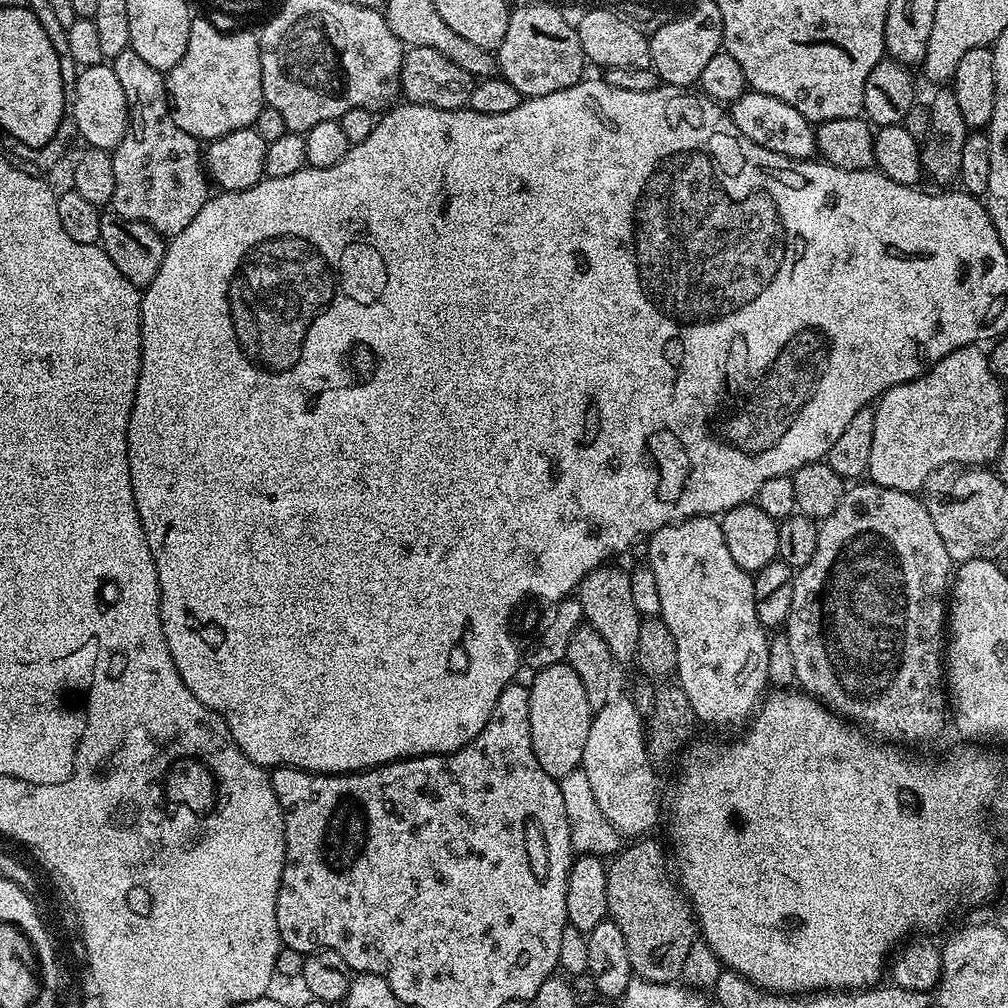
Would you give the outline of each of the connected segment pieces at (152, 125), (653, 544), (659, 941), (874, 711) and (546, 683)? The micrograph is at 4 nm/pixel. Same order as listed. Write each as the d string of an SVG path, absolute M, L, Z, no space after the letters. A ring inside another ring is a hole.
M130 46L110 63L128 103L128 129L122 142L111 149L114 162L111 211L122 218L146 222L165 238L182 234L210 198L210 177L204 166L201 141L174 122L165 73L149 66Z
M692 516L688 520L679 520L677 524L667 524L647 537L647 541L649 554L646 563L654 570L662 601L659 618L673 634L677 647L674 676L680 689L686 698L690 698L692 712L701 725L743 729L769 687L770 636L762 622L758 622L754 610L753 573L742 570L742 566L734 562L730 550L726 550L726 538L722 538L722 526L715 516Z
M640 838L629 846L621 847L607 865L606 906L607 919L612 920L622 930L622 939L626 941L626 954L630 954L630 966L641 980L670 984L683 977L683 966L690 953L691 944L698 940L698 925L692 914L692 906L678 891L670 868L664 865L664 856L660 853L660 844L652 838Z
M871 482L853 483L831 514L819 521L818 546L814 549L814 558L810 558L810 562L806 562L806 566L799 568L793 575L794 594L790 598L790 614L786 625L794 658L796 684L809 696L822 701L831 712L867 730L873 737L896 746L924 744L934 739L944 728L944 712L946 716L946 601L950 596L954 562L950 554L946 554L946 542L942 542L934 526L934 518L930 518L927 503L920 498L910 492L890 490Z
M555 664L539 669L534 678L534 686L528 689L530 694L530 742L534 746L534 758L538 758L538 766L546 770L546 774L554 777L565 776L580 767L582 750L586 747L586 738L590 735L590 726L594 709L586 702L586 689L582 687L582 678L574 674L569 664Z

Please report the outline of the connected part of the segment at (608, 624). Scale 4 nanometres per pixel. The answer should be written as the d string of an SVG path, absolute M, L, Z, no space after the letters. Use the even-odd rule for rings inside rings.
M601 566L590 570L586 578L582 578L578 589L578 598L582 602L584 619L591 628L602 634L603 641L610 648L613 661L631 661L636 655L638 646L638 630L642 618L638 610L634 610L634 602L630 595L630 578L625 569Z

